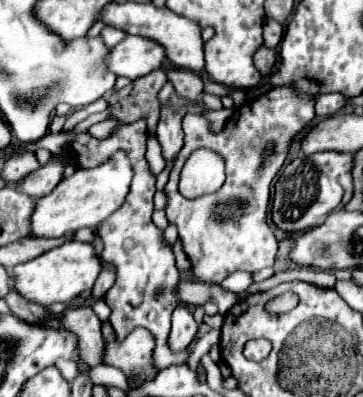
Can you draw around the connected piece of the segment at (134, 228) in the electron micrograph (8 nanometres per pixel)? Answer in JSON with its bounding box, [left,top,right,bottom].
[70,121,189,369]

